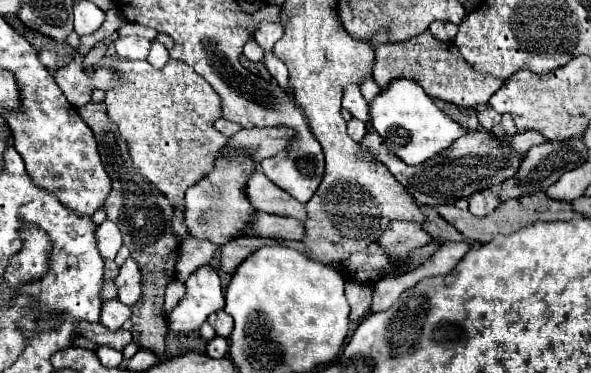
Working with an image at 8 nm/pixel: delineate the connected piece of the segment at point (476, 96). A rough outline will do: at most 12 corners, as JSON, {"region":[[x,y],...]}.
{"region":[[429,31],[379,45],[381,89],[409,79],[457,107],[489,103],[503,79]]}

